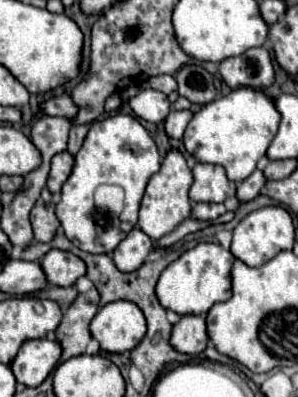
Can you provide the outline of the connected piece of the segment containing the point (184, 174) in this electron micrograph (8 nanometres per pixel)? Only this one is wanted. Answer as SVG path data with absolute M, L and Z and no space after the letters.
M173 149L167 153L167 157L163 159L161 171L157 175L151 177L143 203L141 203L141 211L139 211L139 229L149 235L153 241L161 239L163 235L171 233L181 221L191 217L191 201L189 201L189 187L193 183L193 175L191 169L185 163L185 157Z

